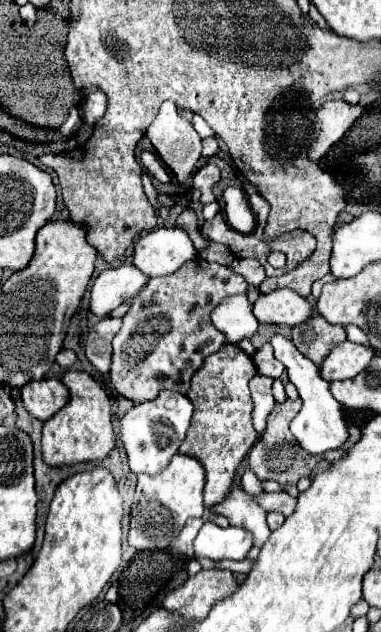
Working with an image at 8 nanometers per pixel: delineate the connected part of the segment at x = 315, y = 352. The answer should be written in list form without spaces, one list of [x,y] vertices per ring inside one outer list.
[[[317,313],[309,321],[293,327],[295,347],[305,357],[309,357],[315,365],[321,365],[321,361],[327,357],[327,353],[345,339],[347,339],[347,335],[345,335],[343,325],[331,325]]]

